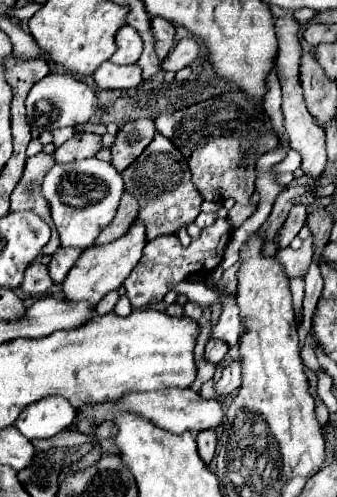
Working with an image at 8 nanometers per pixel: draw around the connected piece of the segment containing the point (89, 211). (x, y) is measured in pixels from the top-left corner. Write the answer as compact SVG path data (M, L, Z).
M85 159L67 165L53 165L43 181L43 197L51 205L51 217L61 237L61 247L87 249L97 235L113 221L123 193L123 179L109 161Z

